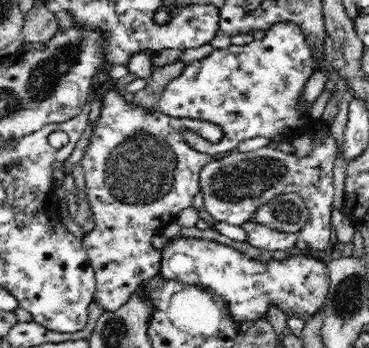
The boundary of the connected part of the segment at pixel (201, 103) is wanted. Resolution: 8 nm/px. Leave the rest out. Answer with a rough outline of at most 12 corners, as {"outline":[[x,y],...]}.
{"outline":[[294,24],[215,49],[163,90],[160,113],[216,123],[213,158],[310,131],[312,76]]}

